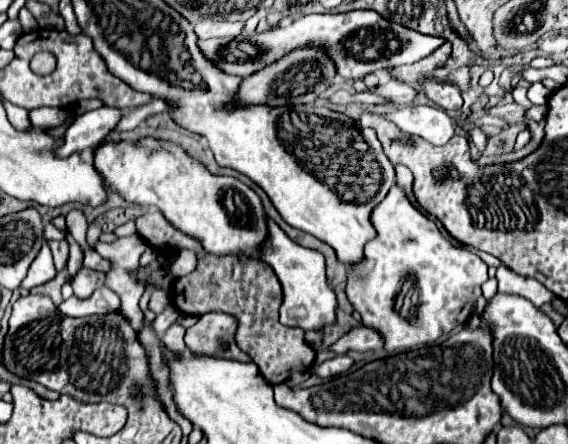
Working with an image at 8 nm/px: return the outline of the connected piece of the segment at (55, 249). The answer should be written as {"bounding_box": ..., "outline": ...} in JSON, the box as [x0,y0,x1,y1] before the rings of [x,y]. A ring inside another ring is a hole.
{"bounding_box":[48,239,68,271],"outline":[[[62,239],[62,241],[48,241],[48,247],[52,249],[52,256],[54,265],[57,271],[61,271],[64,268],[64,263],[68,259],[68,243]]]}

